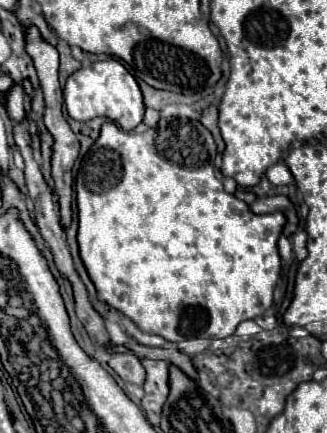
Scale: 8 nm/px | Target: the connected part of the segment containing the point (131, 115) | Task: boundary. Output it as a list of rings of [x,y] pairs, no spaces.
[[[114,58],[94,62],[88,68],[76,70],[64,86],[64,104],[70,118],[88,122],[96,116],[110,118],[122,130],[134,130],[144,118],[144,100],[134,76]]]

